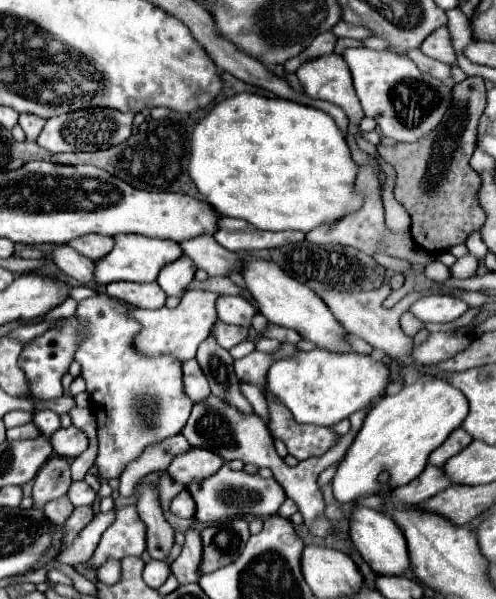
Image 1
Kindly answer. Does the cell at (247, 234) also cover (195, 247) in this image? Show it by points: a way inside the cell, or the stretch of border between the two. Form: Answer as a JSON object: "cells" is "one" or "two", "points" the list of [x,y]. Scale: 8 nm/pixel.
{"cells":"two","points":[[213,235],[213,237],[216,239],[216,242],[218,242],[220,246],[223,246],[225,249],[234,252],[242,253]]}

